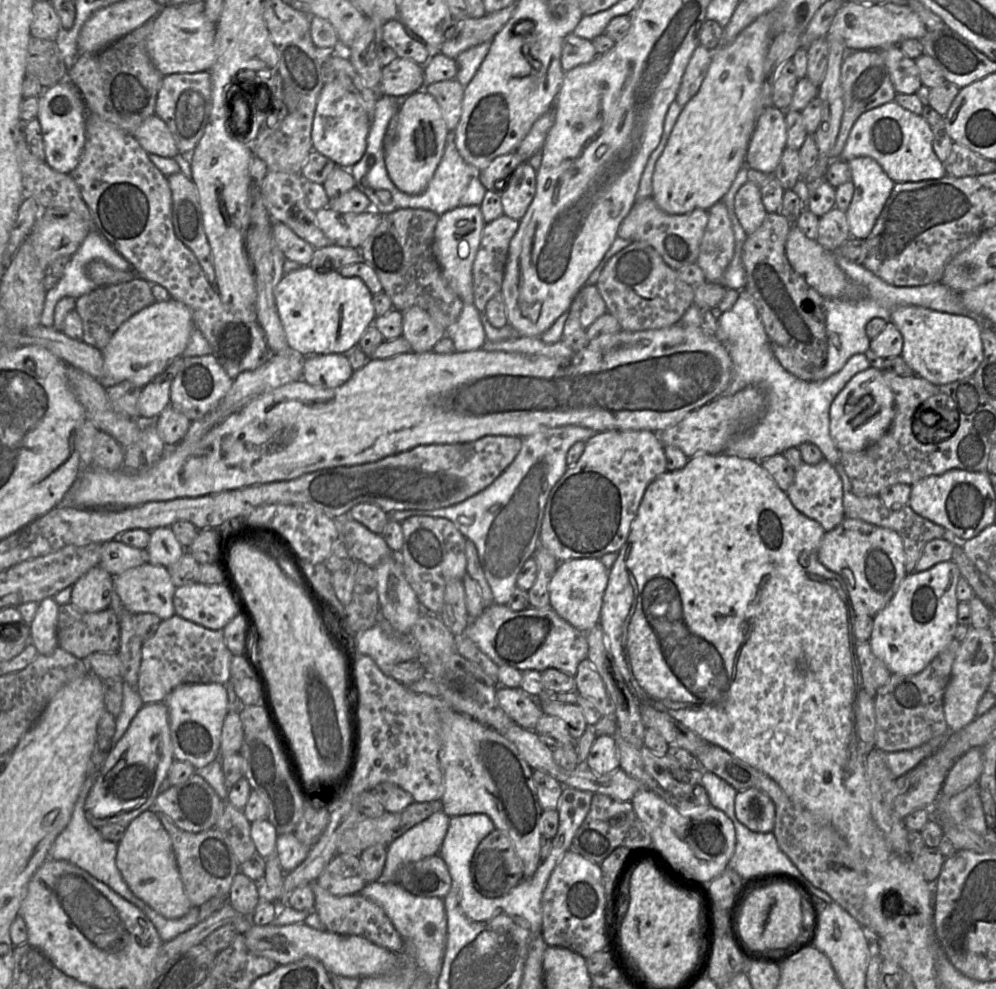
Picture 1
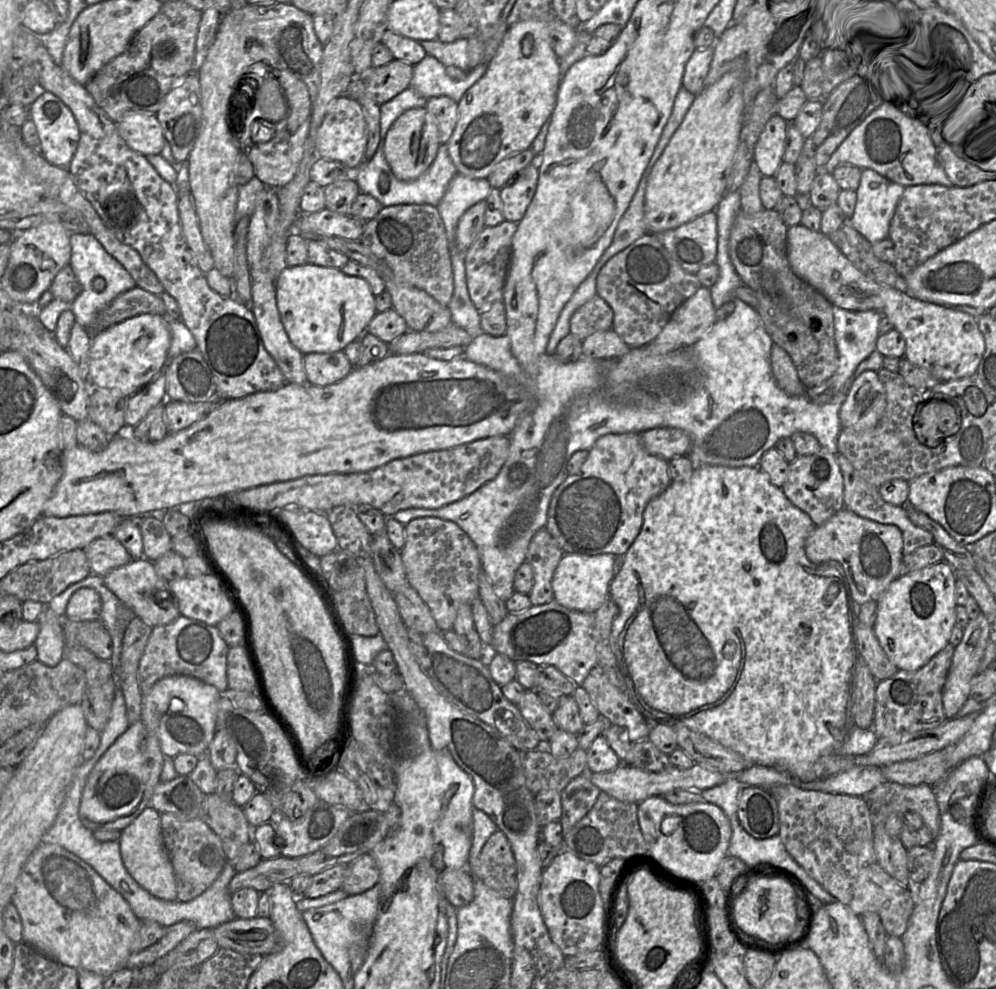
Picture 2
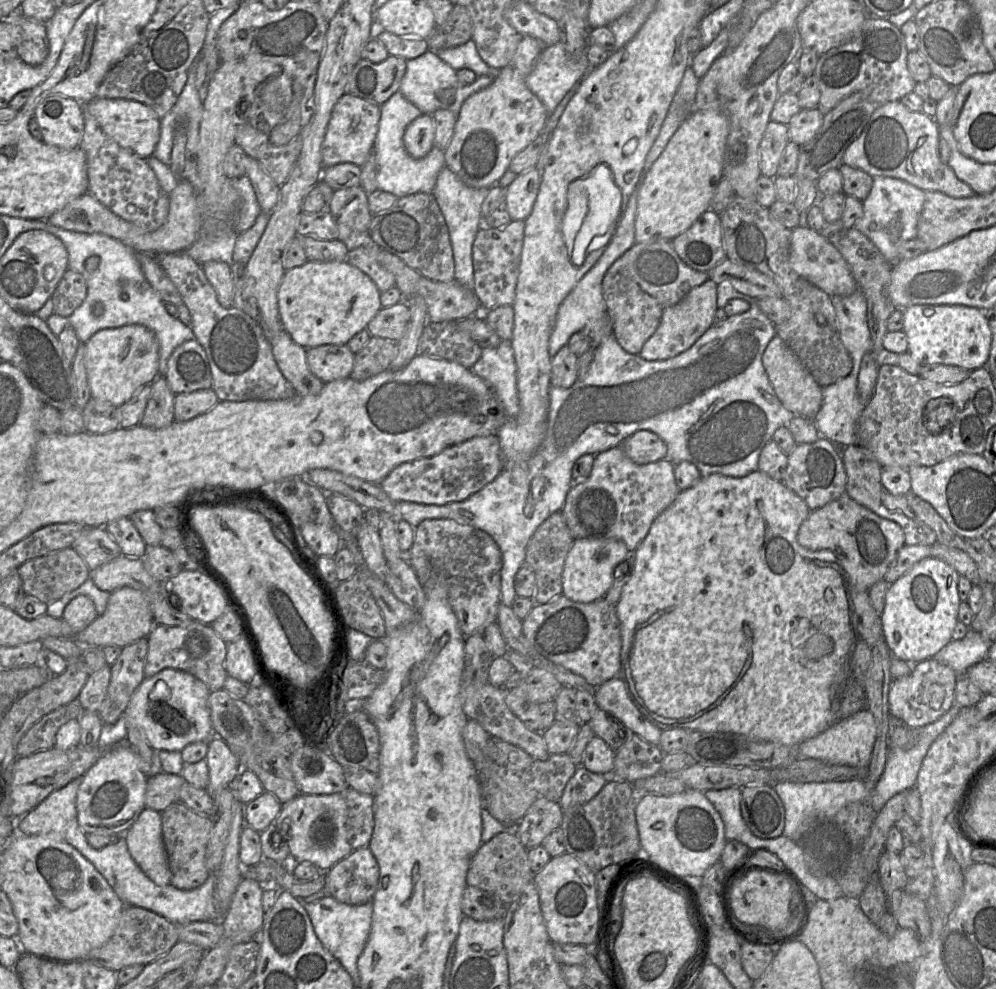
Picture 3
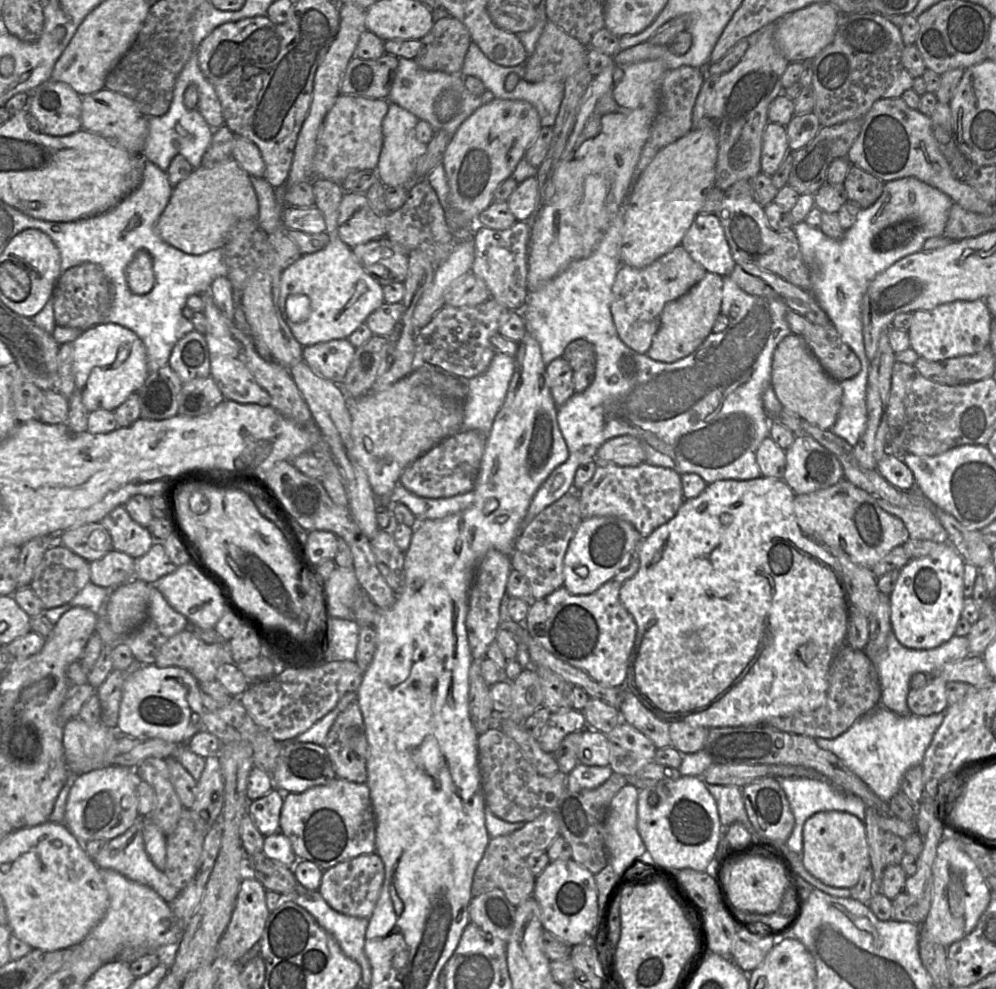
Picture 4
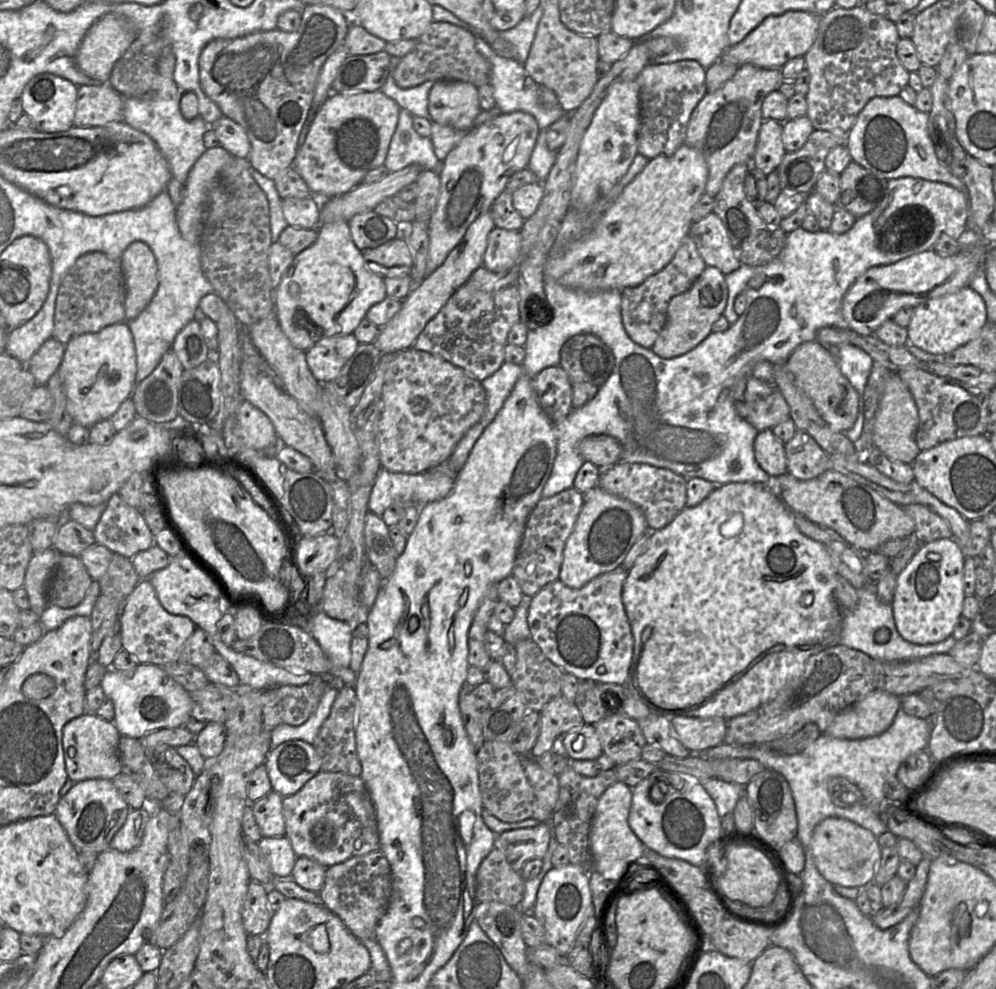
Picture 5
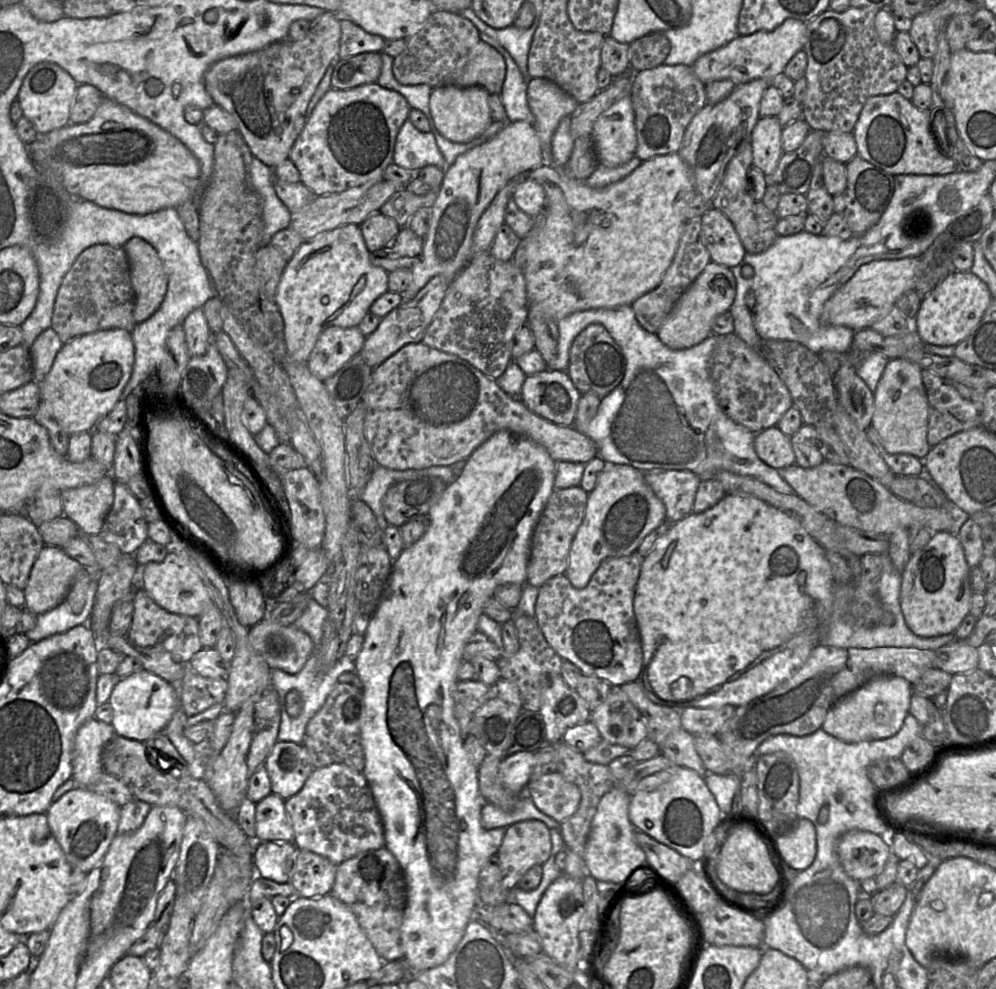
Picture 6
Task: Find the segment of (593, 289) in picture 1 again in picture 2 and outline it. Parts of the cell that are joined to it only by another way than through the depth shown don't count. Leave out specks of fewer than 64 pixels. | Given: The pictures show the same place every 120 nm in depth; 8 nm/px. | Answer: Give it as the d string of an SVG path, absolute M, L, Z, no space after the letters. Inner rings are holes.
M596 294L573 314L570 333L583 341L595 332L612 329L613 317L611 307Z

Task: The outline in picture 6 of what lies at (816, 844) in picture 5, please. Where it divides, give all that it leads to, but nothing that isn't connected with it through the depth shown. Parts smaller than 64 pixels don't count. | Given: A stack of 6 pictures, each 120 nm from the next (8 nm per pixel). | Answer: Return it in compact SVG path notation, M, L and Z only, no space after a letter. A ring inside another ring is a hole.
M851 830L839 839L837 853L845 872L861 882L875 878L883 870L891 847L880 835L863 830Z

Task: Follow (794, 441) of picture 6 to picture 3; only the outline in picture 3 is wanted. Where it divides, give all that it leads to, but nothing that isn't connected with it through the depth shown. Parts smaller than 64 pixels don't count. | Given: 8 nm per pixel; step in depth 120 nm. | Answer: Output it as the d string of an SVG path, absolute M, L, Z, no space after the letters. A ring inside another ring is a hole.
M821 437L811 444L797 444L790 455L782 482L801 497L810 510L816 510L846 493L847 475L837 445L825 437Z

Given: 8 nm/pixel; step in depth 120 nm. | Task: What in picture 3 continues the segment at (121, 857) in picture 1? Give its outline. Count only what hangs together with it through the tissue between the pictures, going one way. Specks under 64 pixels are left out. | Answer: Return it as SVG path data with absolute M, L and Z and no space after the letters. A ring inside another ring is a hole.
M144 808L124 834L129 853L141 870L157 885L171 882L171 870L162 834L161 812Z

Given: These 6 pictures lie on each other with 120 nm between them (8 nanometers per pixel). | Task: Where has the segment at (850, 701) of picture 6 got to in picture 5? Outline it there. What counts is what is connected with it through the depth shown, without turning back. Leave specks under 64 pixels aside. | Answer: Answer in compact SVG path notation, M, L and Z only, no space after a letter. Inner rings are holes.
M874 691L840 712L825 733L848 740L878 736L890 728L900 708L901 697Z

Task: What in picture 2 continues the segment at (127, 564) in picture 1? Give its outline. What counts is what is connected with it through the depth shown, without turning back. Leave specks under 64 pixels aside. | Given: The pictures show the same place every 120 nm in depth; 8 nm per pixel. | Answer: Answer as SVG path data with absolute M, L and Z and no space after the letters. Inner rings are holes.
M113 535L93 540L83 551L88 559L91 573L101 577L133 560L128 551Z

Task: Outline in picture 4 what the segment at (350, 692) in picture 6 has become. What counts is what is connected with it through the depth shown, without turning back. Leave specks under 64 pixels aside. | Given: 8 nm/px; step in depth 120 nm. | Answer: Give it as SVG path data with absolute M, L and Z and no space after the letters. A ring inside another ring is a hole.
M357 701L342 711L323 744L337 778L362 784L367 781L367 738Z

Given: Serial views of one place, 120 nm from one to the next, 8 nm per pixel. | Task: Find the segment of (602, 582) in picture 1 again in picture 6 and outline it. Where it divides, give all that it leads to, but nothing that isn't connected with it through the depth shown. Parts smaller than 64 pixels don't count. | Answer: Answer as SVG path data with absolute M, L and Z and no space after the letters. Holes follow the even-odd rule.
M606 464L597 478L595 488L588 493L584 518L571 544L565 575L572 586L577 589L586 587L605 559L628 556L635 552L643 539L665 521L665 517L665 506L645 482L643 471L629 465Z

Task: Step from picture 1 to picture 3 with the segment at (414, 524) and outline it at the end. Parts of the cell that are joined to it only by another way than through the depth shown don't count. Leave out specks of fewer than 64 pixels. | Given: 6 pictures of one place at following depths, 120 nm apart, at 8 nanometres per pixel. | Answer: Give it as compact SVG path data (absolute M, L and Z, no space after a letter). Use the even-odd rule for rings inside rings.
M426 519L414 528L412 547L406 554L406 559L415 570L423 587L428 578L435 574L446 590L446 597L454 611L459 627L465 637L481 634L487 626L496 623L501 594L502 554L486 532L475 527L460 524L453 519Z

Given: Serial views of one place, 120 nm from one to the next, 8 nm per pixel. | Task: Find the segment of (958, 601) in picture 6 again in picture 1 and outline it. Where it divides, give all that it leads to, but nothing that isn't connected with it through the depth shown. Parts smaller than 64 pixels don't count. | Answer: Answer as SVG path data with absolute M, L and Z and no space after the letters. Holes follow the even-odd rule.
M953 561L907 574L885 608L874 616L869 639L873 654L892 674L920 673L954 639L958 626L956 587L961 574Z

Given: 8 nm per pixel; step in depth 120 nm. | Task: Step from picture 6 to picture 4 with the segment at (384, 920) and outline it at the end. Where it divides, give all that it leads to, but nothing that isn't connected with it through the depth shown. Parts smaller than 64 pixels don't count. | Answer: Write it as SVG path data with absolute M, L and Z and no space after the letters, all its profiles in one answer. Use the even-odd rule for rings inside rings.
M377 853L362 854L323 871L319 892L334 910L369 919L378 901L385 878L385 867Z

